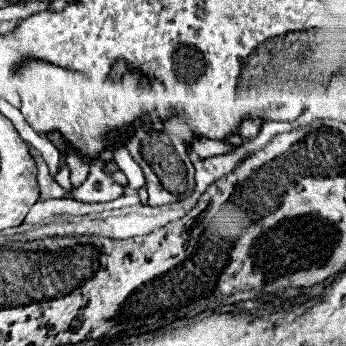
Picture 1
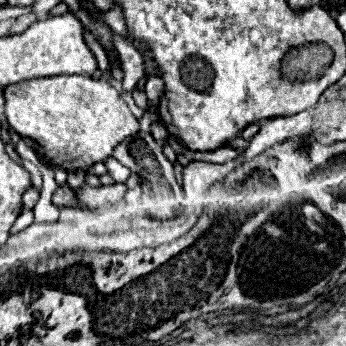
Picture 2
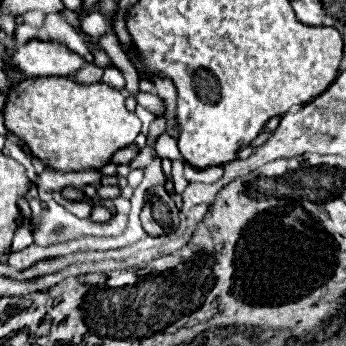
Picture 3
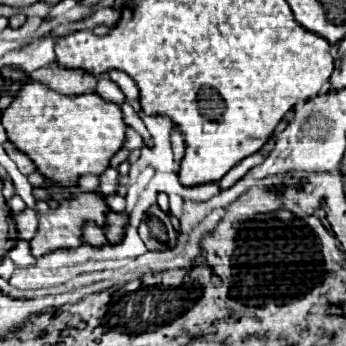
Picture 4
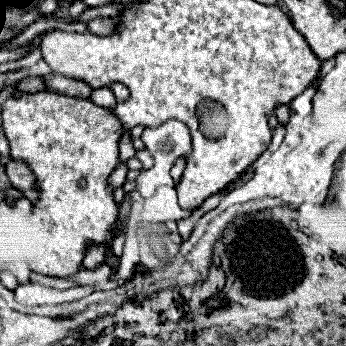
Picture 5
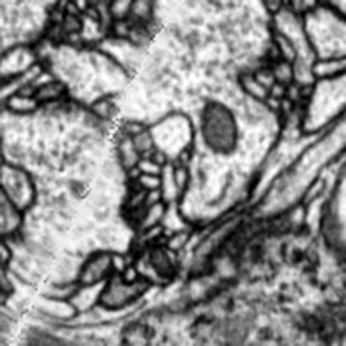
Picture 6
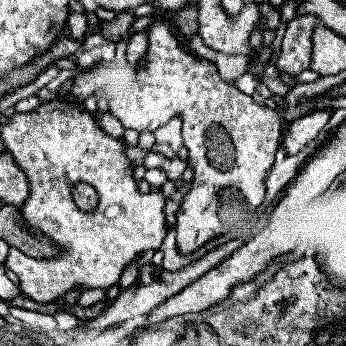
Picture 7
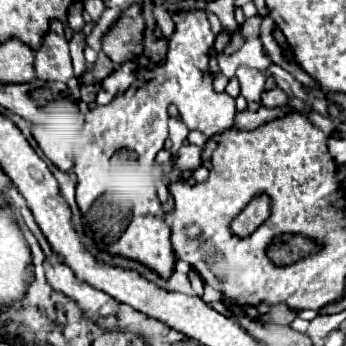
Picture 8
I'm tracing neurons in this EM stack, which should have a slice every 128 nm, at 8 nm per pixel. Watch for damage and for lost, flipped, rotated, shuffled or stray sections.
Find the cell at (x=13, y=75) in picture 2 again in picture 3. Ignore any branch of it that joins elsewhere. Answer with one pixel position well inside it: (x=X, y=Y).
(x=39, y=59)

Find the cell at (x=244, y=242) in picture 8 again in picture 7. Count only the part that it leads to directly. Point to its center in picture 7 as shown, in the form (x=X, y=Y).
(x=60, y=145)

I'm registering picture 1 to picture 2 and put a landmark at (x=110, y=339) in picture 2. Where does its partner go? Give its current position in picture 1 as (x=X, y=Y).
(x=110, y=340)

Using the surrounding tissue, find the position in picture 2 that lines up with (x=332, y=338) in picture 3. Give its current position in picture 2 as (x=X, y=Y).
(x=337, y=337)

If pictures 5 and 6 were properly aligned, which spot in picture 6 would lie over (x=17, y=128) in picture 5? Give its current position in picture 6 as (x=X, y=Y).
(x=14, y=133)

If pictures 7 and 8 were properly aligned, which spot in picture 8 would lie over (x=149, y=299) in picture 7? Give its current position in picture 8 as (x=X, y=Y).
(x=196, y=299)

